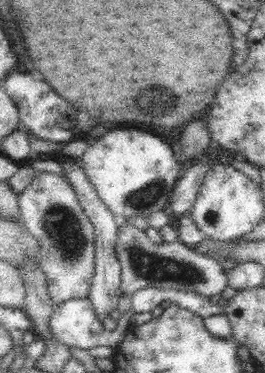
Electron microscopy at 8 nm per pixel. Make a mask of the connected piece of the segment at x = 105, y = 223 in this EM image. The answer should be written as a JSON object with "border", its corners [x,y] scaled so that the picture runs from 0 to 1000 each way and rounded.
{"border":[[[253,418],[215,434],[223,434],[234,450],[238,477],[268,496],[268,507],[283,512],[298,552],[313,560],[313,571],[321,571],[328,587],[355,609],[355,735],[343,745],[343,772],[336,772],[328,796],[347,810],[370,855],[389,858],[419,831],[442,826],[442,807],[460,791],[453,775],[457,710],[449,708],[449,694],[434,686],[434,638],[442,638],[445,584],[381,536],[358,501],[325,475],[325,461],[306,450],[309,442],[298,432],[283,432],[275,424]]]}

